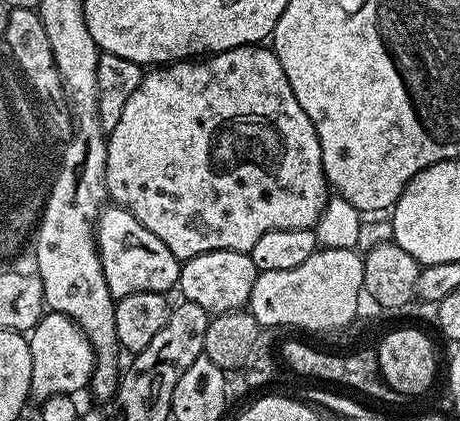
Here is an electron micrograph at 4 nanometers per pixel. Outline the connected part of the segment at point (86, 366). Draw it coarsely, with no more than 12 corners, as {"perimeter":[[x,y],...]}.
{"perimeter":[[46,312],[28,335],[34,399],[77,396],[95,352],[72,318]]}

